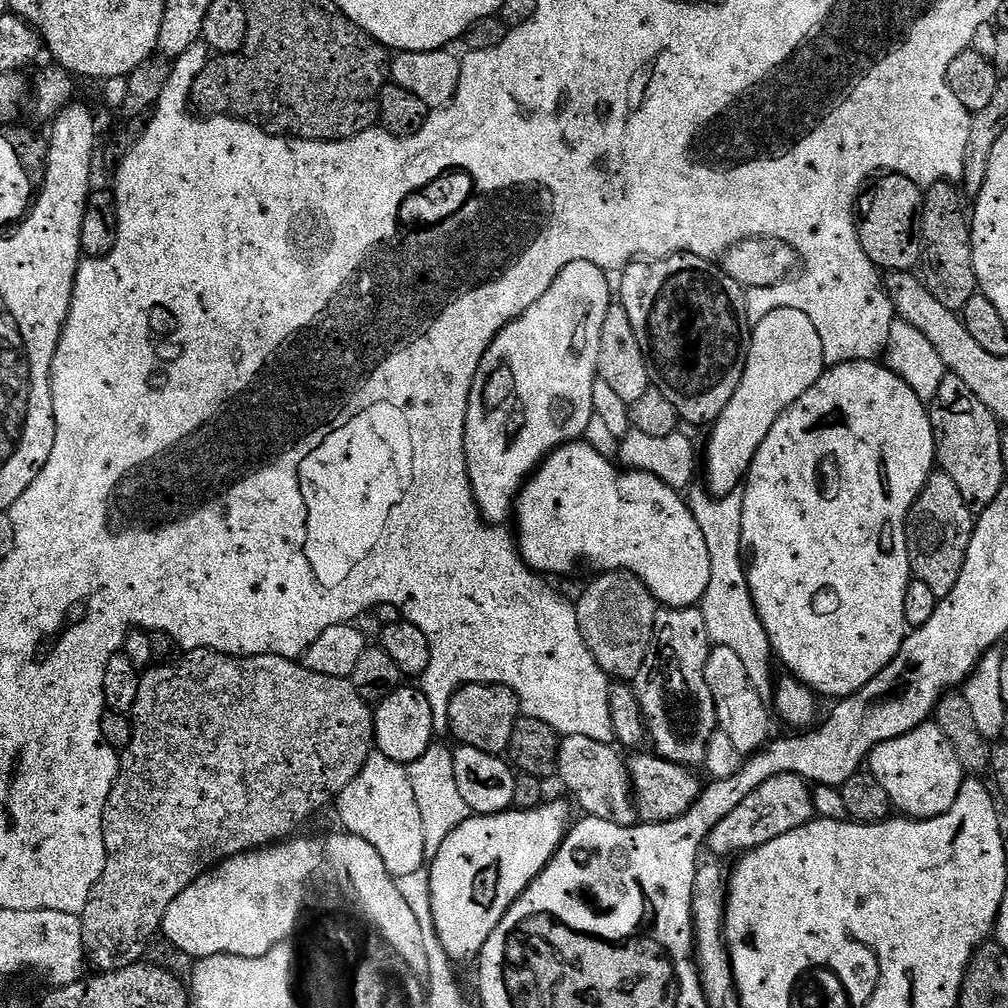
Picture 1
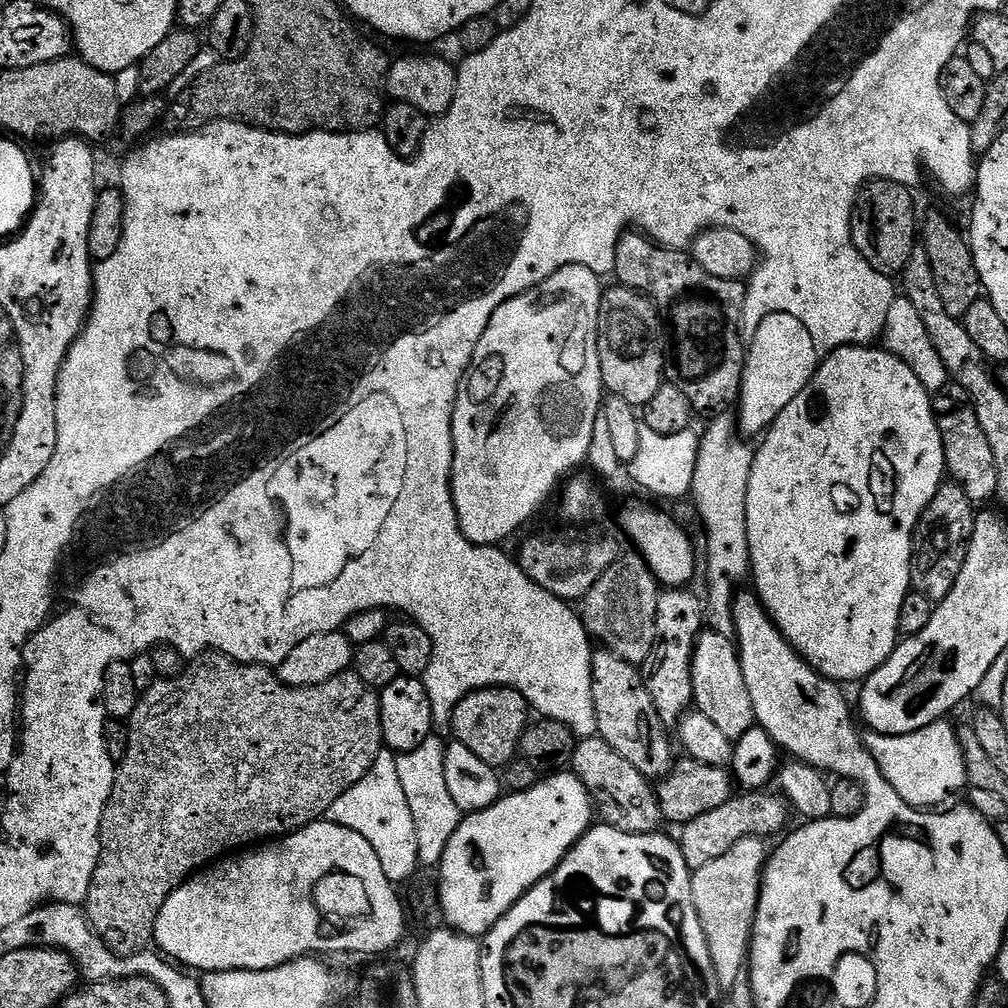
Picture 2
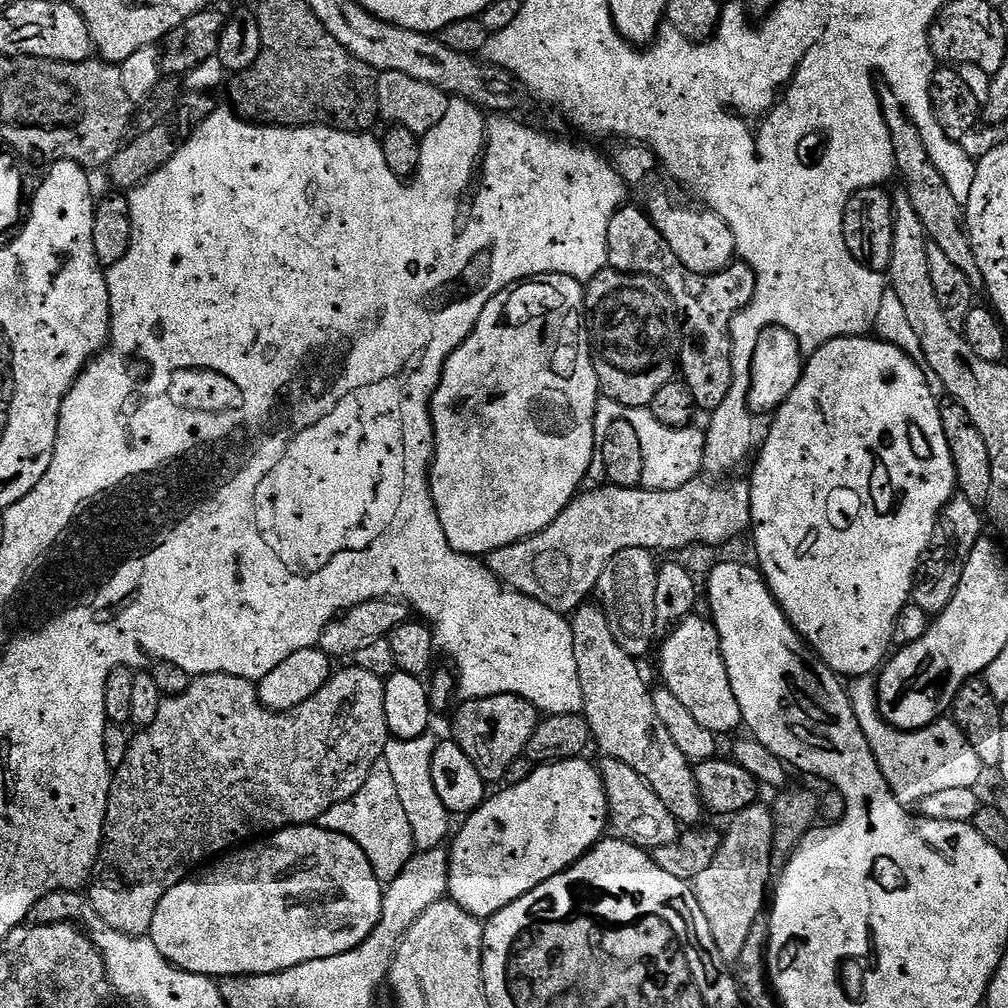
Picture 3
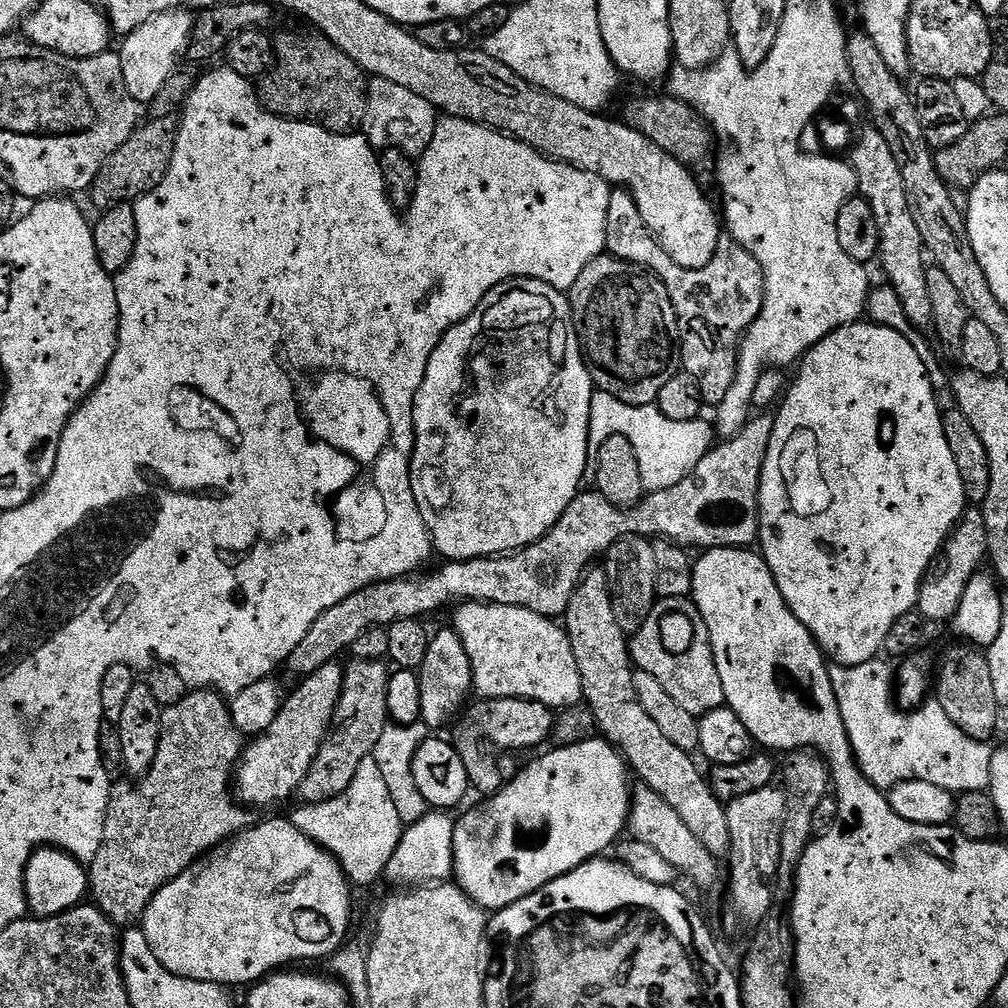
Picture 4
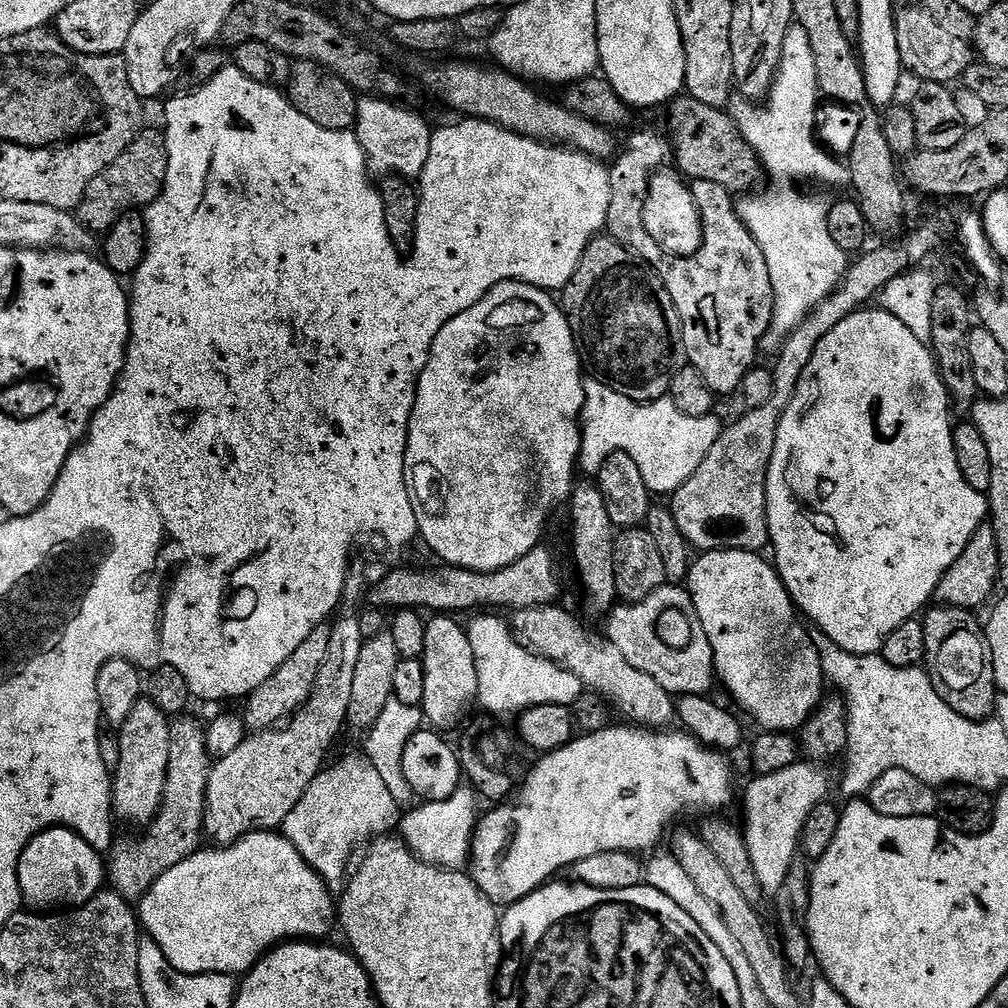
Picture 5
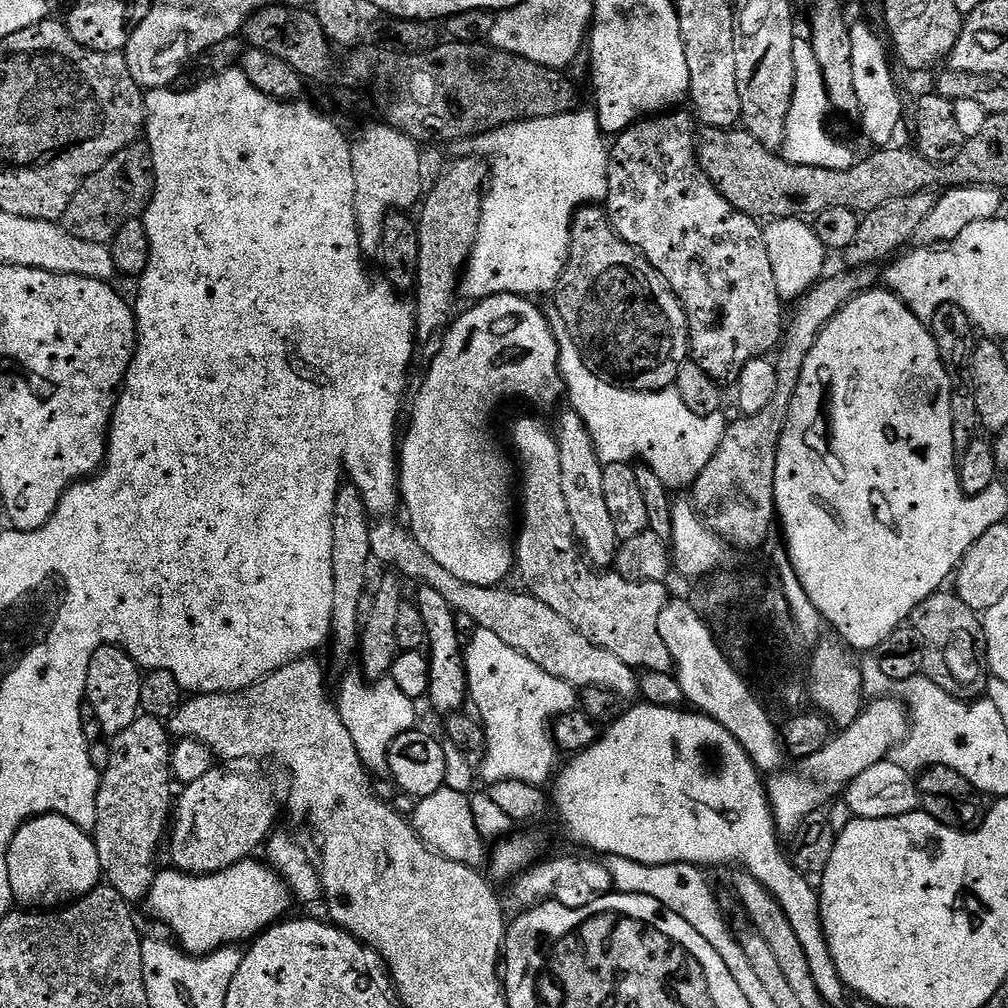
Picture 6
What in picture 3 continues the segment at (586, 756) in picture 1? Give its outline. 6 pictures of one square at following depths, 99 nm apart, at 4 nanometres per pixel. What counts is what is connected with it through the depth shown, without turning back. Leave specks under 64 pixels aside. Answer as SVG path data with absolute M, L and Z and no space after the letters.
M601 759L598 767L600 777L604 783L604 793L608 799L608 818L610 828L619 839L628 841L629 844L637 844L645 850L655 850L662 846L670 846L681 835L681 825L666 810L662 798L650 790L650 786L642 778L642 774L630 770L626 762L617 760Z

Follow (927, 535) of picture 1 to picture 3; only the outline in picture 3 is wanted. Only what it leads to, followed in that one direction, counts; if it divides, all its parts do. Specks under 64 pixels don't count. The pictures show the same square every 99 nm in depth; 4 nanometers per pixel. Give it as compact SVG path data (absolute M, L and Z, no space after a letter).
M953 495L952 501L940 511L936 520L936 529L924 559L916 567L916 578L912 582L911 603L922 606L929 614L939 614L950 606L950 598L954 598L954 590L958 590L958 582L962 582L962 570L974 550L974 546L982 538L980 532L981 509L973 506L964 496Z

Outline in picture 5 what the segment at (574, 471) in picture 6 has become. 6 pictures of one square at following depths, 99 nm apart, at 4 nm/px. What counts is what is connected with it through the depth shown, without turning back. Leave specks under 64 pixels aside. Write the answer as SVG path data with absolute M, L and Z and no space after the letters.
M592 482L577 483L572 489L572 556L576 559L576 572L584 587L584 600L592 612L607 614L617 603L616 575L614 574L614 550L618 532L610 522L604 495Z

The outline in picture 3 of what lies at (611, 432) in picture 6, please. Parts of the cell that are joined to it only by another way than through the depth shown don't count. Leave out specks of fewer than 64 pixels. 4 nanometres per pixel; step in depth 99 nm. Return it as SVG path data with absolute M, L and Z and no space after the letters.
M607 398L601 399L599 411L608 415L609 421L625 420L634 426L638 434L638 442L642 442L642 478L643 487L654 490L678 490L678 486L686 486L686 482L697 479L704 466L704 434L696 426L687 428L671 428L662 426L658 418L654 418L651 407L624 408L618 402Z

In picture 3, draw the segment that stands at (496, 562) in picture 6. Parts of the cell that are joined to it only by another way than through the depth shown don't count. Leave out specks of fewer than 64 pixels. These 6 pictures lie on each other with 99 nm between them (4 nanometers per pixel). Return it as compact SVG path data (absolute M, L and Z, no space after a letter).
M551 274L543 278L533 278L523 281L513 287L505 288L499 292L494 298L490 298L490 302L486 302L486 310L482 310L482 314L478 314L478 322L474 326L474 330L470 330L470 334L466 338L466 342L462 342L462 346L458 346L458 350L454 350L450 354L450 358L446 362L446 366L442 370L442 378L436 387L436 393L432 395L432 429L434 430L434 442L436 449L432 455L432 466L428 469L428 485L432 491L434 498L434 506L438 510L438 522L442 522L442 530L446 530L446 542L450 542L450 546L456 552L461 552L464 556L475 556L477 558L487 558L494 550L502 550L502 546L510 546L516 544L519 540L530 538L534 534L538 534L542 530L546 530L546 526L550 526L550 522L554 522L554 518L558 518L558 514L562 514L562 510L570 501L575 498L581 491L584 479L588 476L588 471L592 468L592 460L598 456L598 428L596 432L596 416L598 417L598 405L602 399L600 383L596 377L596 371L592 365L592 357L587 347L580 348L580 336L582 340L582 313L584 310L584 289L585 285L574 279L573 276L553 276Z

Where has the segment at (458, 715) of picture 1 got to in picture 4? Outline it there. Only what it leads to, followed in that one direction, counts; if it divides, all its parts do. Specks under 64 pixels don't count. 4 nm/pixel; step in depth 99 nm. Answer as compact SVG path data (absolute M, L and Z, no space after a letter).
M514 697L480 698L476 702L469 703L455 721L450 742L462 758L462 766L466 766L469 785L487 798L496 795L505 783L498 774L500 755L519 748L539 749L539 744L551 737L554 712L542 702Z

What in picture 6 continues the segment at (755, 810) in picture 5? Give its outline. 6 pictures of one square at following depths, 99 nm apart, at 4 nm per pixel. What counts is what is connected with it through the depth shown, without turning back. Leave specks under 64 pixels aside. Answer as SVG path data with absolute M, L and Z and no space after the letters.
M873 699L851 726L833 735L825 748L803 761L804 772L781 770L767 777L768 802L776 820L776 831L781 837L795 836L805 818L821 811L824 803L827 805L833 798L839 797L842 790L858 778L858 774L889 759L890 753L908 736L910 713L899 699L892 699Z

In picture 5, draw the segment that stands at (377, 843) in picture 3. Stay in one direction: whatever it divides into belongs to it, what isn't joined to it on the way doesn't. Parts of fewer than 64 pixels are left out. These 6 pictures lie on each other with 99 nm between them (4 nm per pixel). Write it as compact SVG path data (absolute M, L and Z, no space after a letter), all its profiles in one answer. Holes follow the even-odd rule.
M363 754L348 756L336 765L325 767L310 782L306 794L286 814L282 835L302 854L309 866L323 878L329 892L343 893L350 872L348 859L359 844L367 845L373 838L384 838L402 819L401 805L386 790L386 782L374 770L374 762ZM372 836L372 837L371 837ZM369 839L369 840L368 840ZM368 840L368 841L367 841ZM345 875L345 876L344 876Z

